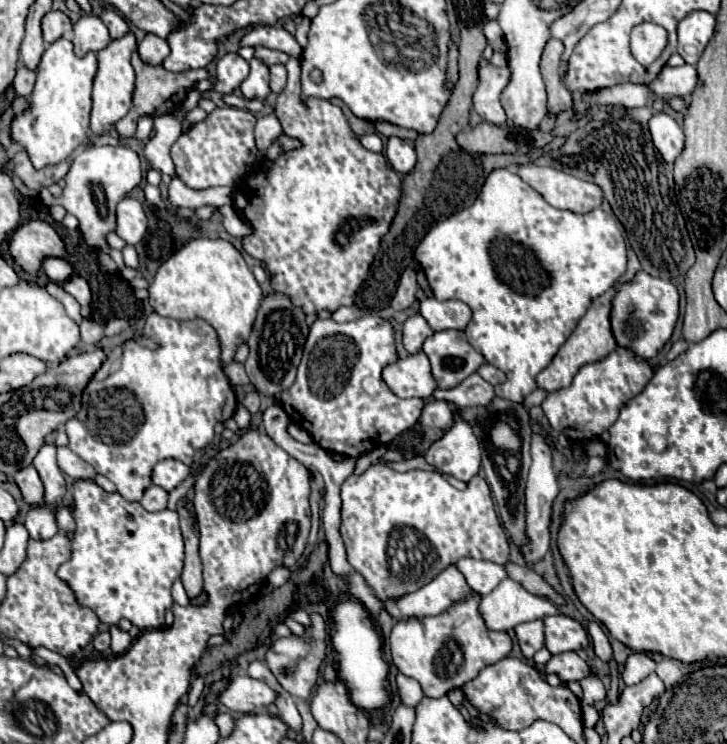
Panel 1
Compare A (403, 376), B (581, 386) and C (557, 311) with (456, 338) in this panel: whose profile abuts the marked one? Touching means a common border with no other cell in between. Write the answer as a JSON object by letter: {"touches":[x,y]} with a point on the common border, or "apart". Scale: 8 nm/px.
{"A":{"touches":[430,367]},"B":"apart","C":{"touches":[473,346]}}

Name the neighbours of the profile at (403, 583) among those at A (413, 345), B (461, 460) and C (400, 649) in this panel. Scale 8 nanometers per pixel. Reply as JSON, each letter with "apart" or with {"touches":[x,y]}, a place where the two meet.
{"A":"apart","B":{"touches":[440,472]},"C":"apart"}

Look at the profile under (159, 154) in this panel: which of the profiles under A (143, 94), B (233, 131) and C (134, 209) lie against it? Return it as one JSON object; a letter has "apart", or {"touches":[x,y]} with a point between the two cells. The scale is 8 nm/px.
{"A":{"touches":[163,114]},"B":{"touches":[170,155]},"C":"apart"}

